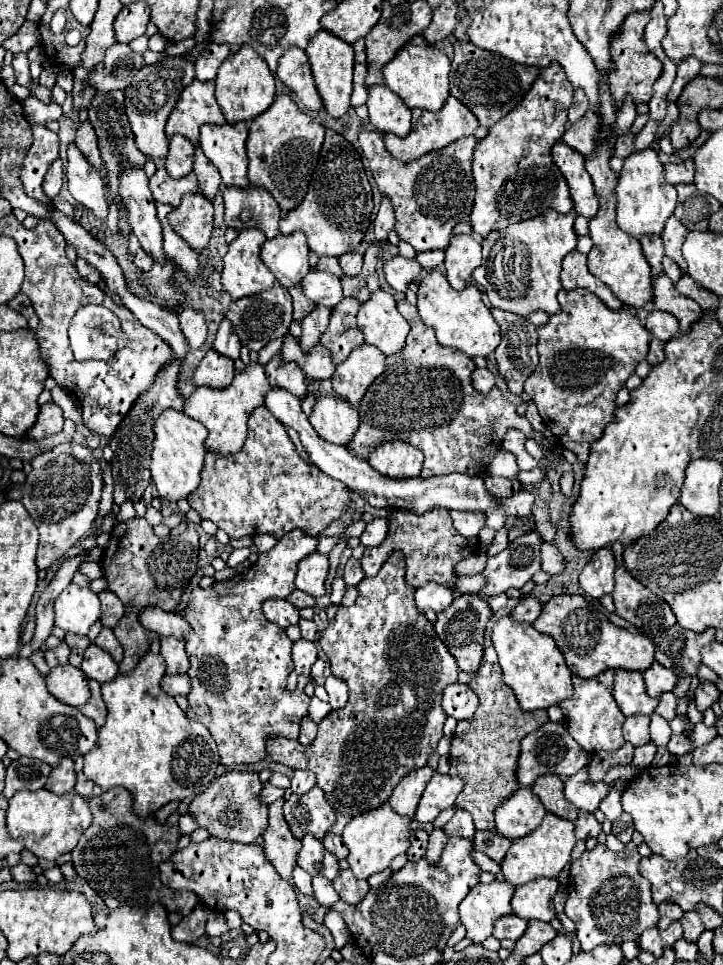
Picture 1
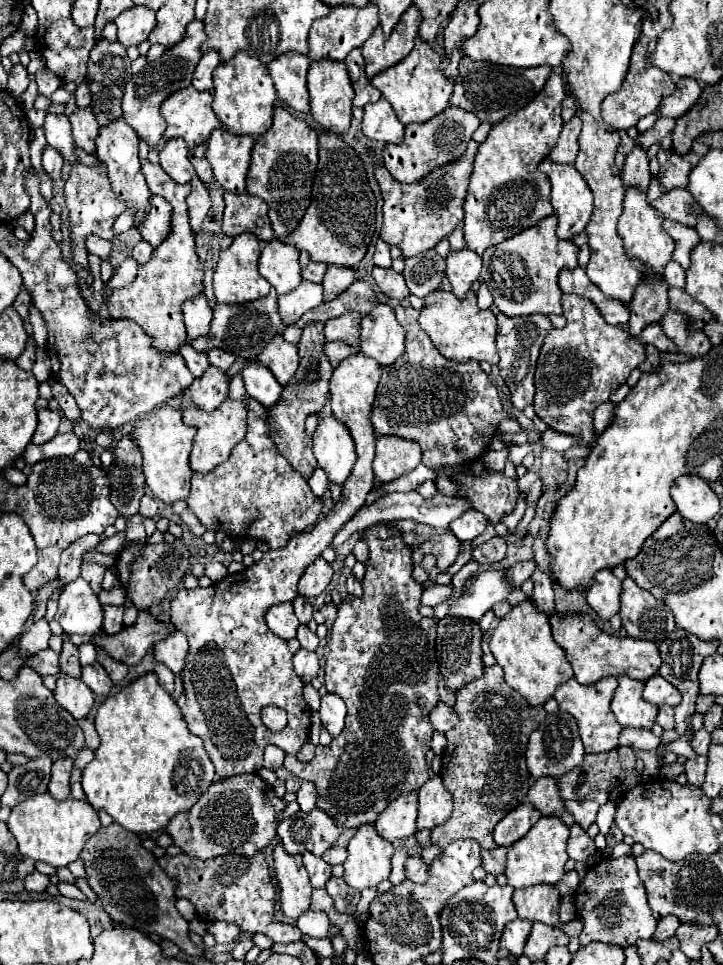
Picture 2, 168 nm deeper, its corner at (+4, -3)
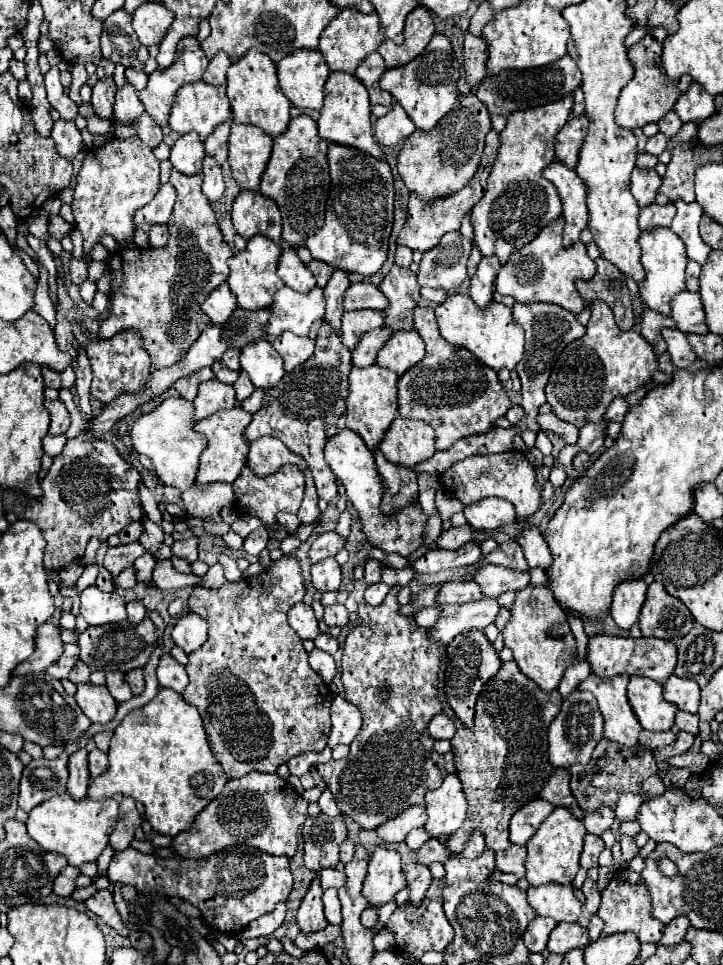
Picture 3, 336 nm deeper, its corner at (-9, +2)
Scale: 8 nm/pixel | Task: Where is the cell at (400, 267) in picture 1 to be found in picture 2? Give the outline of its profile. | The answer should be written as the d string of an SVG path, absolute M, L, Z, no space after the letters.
M374 268L372 272L374 280L376 280L376 286L378 290L388 296L388 298L394 298L394 300L404 300L410 296L408 288L406 288L406 282L404 282L404 276L394 272L392 268Z

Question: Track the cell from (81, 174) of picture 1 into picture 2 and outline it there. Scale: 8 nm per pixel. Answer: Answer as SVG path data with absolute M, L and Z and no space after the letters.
M46 114L46 122L44 122L44 134L50 146L58 148L66 162L76 164L76 156L74 156L74 138L72 138L72 128L70 128L70 120L66 114Z

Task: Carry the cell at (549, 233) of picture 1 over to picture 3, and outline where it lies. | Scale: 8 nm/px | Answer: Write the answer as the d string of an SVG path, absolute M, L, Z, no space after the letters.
M559 217L551 221L545 229L541 229L541 233L533 241L529 241L529 245L517 249L517 253L509 257L509 261L501 267L501 273L497 275L497 293L511 295L517 303L555 303L571 313L581 313L585 309L585 301L577 293L575 281L591 279L595 275L595 261L589 259L587 249L581 241L571 247L563 247L563 227L565 219Z

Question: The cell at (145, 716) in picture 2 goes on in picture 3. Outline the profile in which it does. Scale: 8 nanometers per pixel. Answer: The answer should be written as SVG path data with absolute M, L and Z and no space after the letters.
M159 689L153 701L149 701L139 709L129 711L125 719L117 725L109 747L109 765L89 785L87 797L93 801L105 801L115 793L133 797L135 801L141 801L145 805L145 817L157 833L175 837L177 833L191 827L195 815L203 811L221 793L225 783L227 775L221 769L221 765L217 765L217 759L209 749L209 739L197 709L185 703L183 697L173 689Z

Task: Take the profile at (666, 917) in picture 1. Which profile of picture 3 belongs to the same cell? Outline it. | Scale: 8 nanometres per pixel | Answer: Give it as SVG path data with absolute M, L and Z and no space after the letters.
M675 917L673 921L667 923L665 933L661 937L661 945L677 945L683 941L685 931L689 927L689 919L687 917Z

